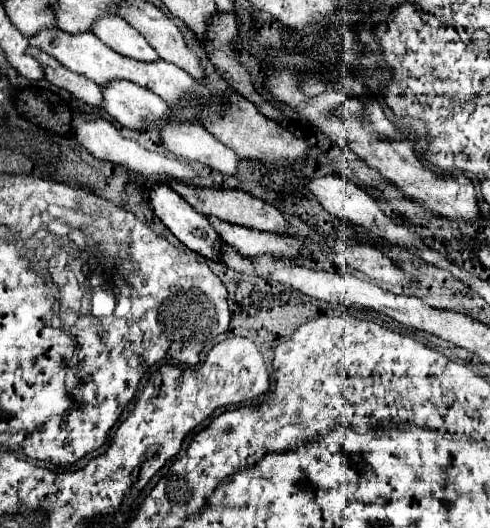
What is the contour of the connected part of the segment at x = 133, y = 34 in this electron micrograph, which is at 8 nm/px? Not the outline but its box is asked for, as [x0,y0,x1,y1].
[92,17,160,63]

